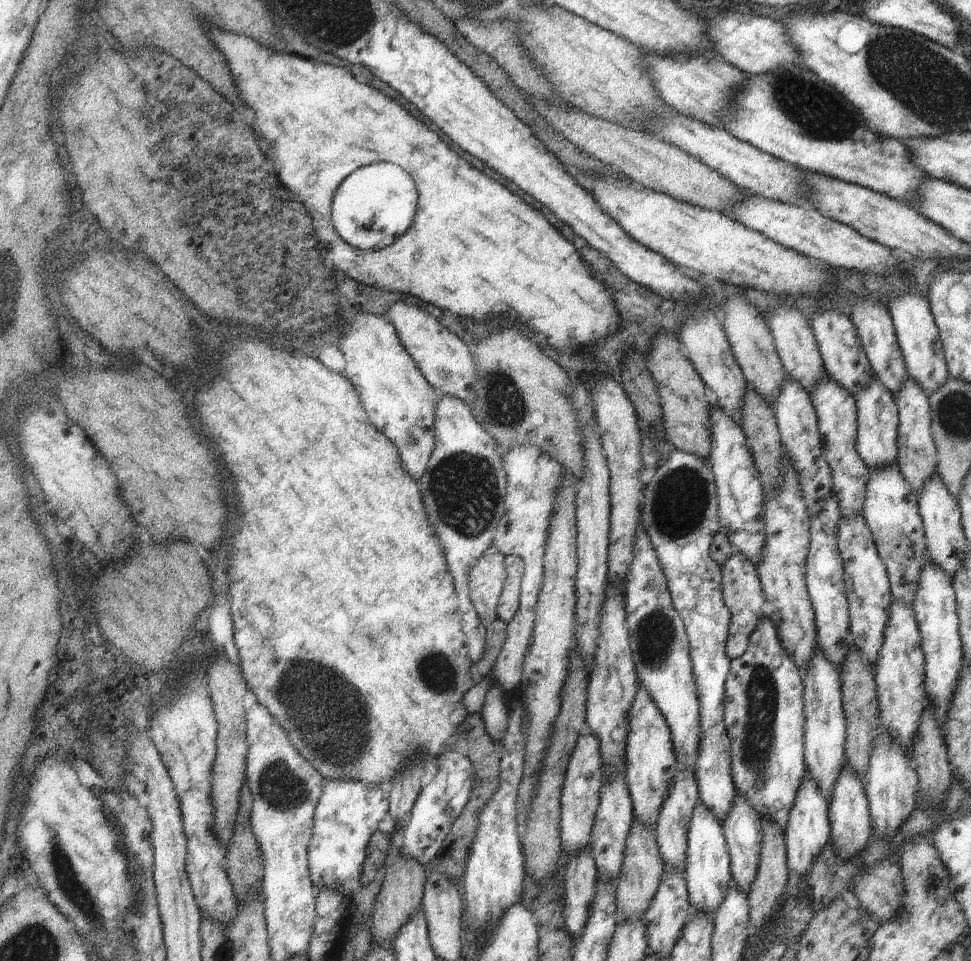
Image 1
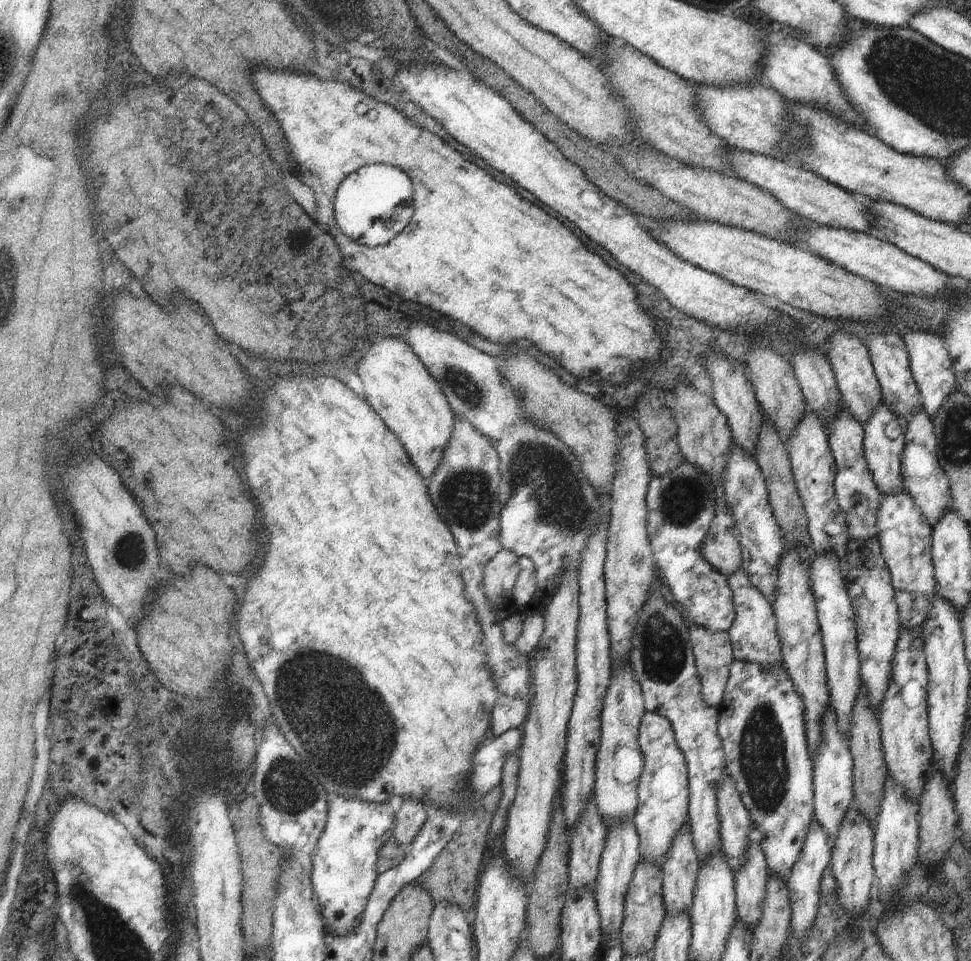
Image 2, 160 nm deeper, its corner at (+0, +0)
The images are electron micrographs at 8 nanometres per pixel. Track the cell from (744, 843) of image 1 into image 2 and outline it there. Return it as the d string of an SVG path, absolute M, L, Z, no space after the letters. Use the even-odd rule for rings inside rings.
M750 841L746 862L735 874L735 903L737 918L751 932L762 915L768 874L764 854L756 841Z

